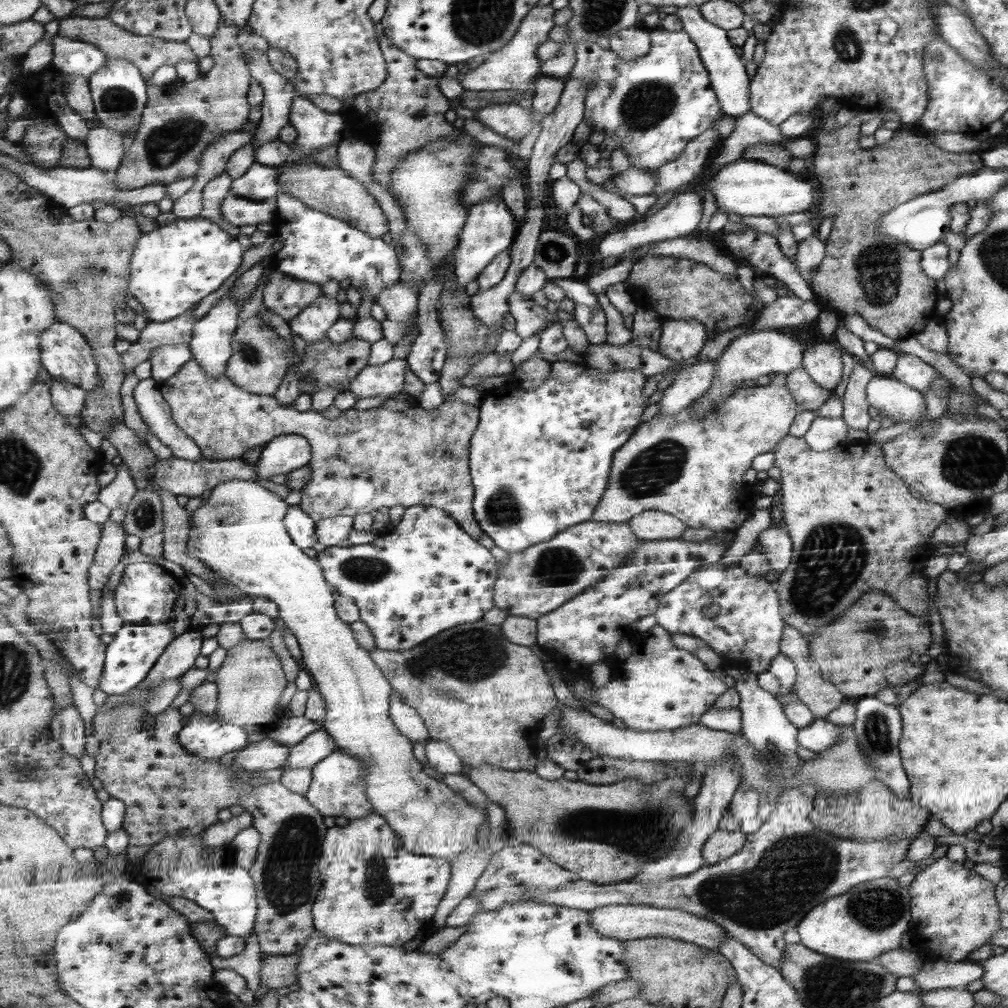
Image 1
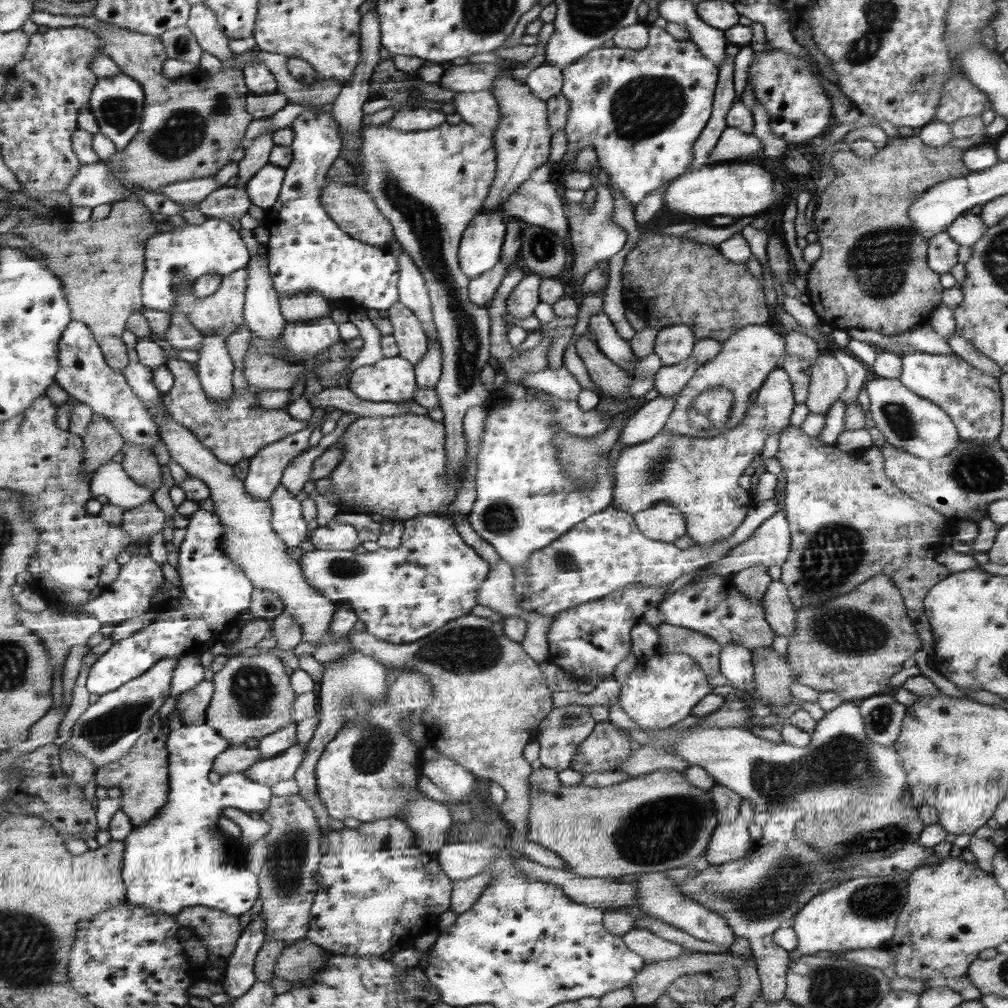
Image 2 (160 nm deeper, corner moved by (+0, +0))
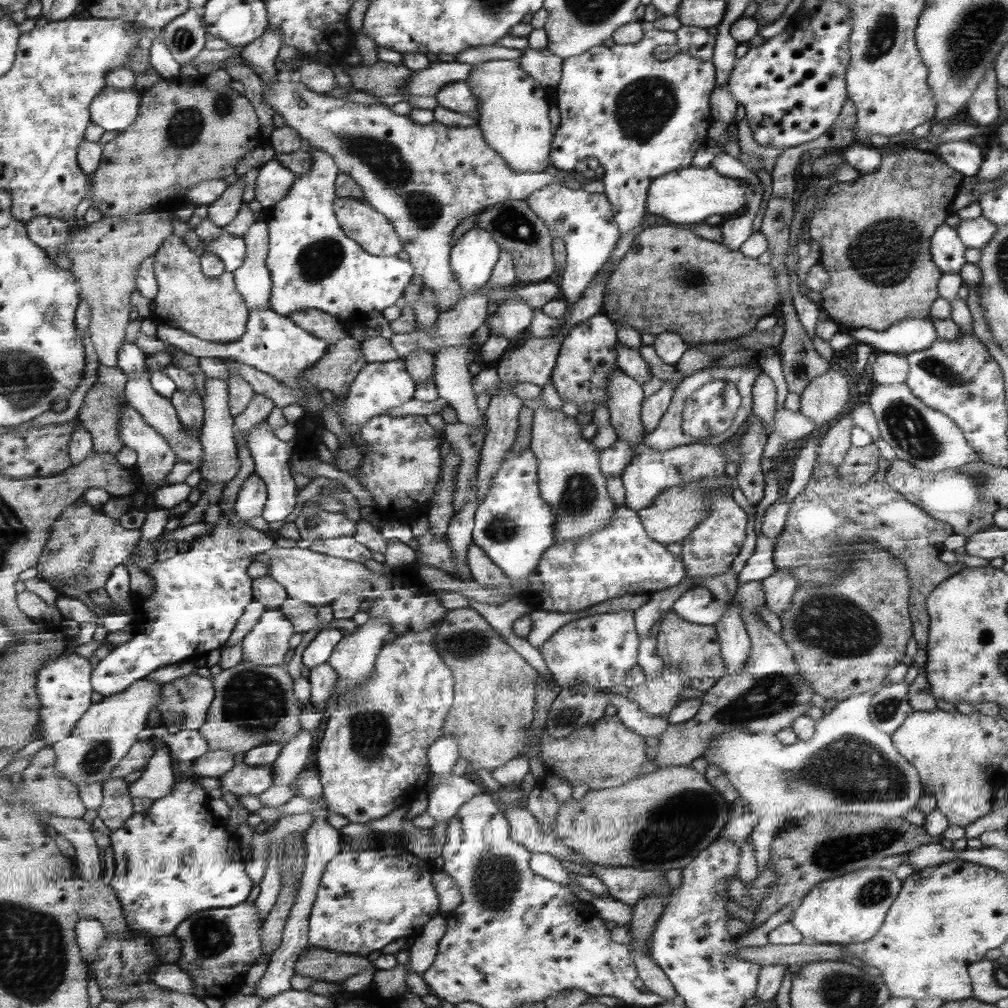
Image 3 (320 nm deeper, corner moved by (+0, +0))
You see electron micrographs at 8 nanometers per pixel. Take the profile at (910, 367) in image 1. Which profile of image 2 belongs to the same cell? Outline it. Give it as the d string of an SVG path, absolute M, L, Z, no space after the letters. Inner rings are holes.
M913 351L900 357L902 362L901 374L898 380L913 394L936 404L947 413L951 422L956 426L958 437L976 444L995 444L1001 432L1001 392L998 379L990 374L977 370L970 363L957 355L925 354Z

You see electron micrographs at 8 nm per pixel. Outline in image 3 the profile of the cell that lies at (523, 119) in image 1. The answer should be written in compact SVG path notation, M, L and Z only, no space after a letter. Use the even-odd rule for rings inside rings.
M467 81L445 85L435 97L439 105L449 110L469 116L473 110L478 112L478 98Z

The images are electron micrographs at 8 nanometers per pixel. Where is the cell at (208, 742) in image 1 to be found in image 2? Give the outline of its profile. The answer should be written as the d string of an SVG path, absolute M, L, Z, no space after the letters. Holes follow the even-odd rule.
M203 722L200 726L183 726L183 729L170 733L168 749L170 750L170 801L157 817L145 825L134 827L124 840L125 854L123 878L126 882L126 900L135 906L146 906L155 912L164 912L177 917L183 910L193 906L203 906L228 912L241 918L247 910L256 911L260 905L260 880L248 868L237 865L232 868L229 840L219 832L219 821L225 808L237 808L245 813L265 813L273 801L272 787L255 782L243 773L222 776L217 783L207 776L213 770L214 760L224 750L231 747L230 740L215 731L214 727Z

